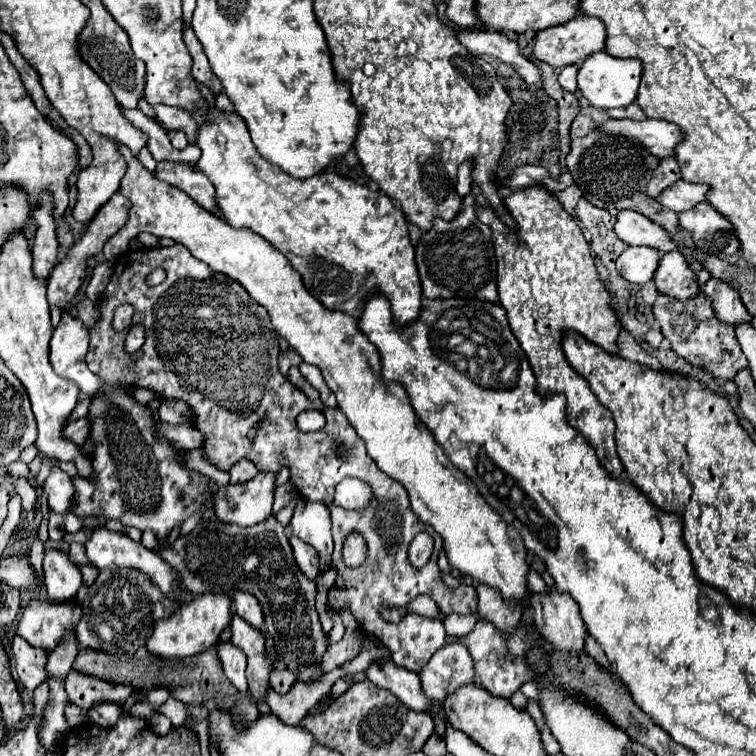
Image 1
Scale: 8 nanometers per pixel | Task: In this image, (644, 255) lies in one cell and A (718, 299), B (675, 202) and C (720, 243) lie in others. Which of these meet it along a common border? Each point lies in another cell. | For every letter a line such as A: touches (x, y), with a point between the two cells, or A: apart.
A: apart
B: apart
C: apart

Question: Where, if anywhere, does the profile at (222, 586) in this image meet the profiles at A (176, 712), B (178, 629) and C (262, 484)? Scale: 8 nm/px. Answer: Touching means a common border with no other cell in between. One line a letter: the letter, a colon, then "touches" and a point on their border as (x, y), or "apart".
A: apart
B: touches (211, 592)
C: touches (239, 524)

